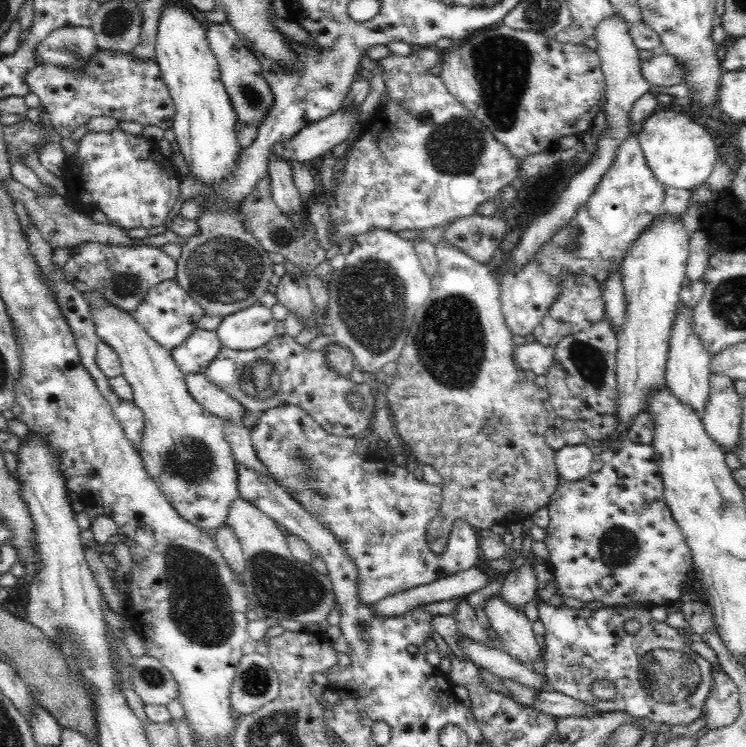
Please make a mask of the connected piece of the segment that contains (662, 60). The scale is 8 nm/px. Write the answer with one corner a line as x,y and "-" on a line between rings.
668,53
652,55
643,61
641,73
652,86
676,86
684,80
684,69

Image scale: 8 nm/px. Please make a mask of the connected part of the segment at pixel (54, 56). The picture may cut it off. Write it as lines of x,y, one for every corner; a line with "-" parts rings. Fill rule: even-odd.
64,26
48,34
34,53
40,66
52,63
77,71
87,65
88,59
98,50
91,27

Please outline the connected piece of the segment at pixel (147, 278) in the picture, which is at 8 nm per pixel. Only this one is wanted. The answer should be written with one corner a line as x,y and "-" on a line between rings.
88,242
73,249
62,268
66,280
73,284
86,300
90,298
91,290
96,289
109,304
127,314
133,314
138,304
144,302
148,290
156,286
156,283
174,279
176,276
177,262
161,248

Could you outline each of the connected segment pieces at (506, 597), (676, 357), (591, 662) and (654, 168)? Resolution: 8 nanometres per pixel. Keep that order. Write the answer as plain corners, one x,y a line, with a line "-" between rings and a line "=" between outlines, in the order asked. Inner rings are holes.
522,565
506,574
499,590
499,597
508,606
513,606
516,610
524,610
524,606
534,600
538,585
532,565
=
681,302
676,305
676,318
669,334
669,347
667,361
665,362
665,379
668,389
686,405
692,407
698,415
704,412
705,402
709,391
709,365
713,354
710,354
700,337
694,333
693,310
683,306
=
537,601
536,603
539,619
542,620
542,624
544,624
545,628
545,640
546,646
544,649
543,659
546,664
546,681
548,681
548,687
546,691
549,692
560,692
565,696
574,698
576,700
580,700
582,702
586,702
586,705
590,705
590,707
594,707
594,709
598,709
600,713
608,713
622,711
626,712
628,715
634,718
646,718
651,722
654,722
658,726
661,724
665,725
690,725
696,719
702,716
702,709
704,708
704,701
708,698
708,694
710,694
710,690
712,690
712,665
710,662
707,662
704,658
702,658
696,652
691,650
692,642
690,639
690,634
686,632
678,633
678,631
668,625
667,623
658,622
652,619
650,615
650,610
645,609
644,607
602,607
597,610
585,608
566,608
564,606
554,607
552,604
548,603
548,601
-
636,618
641,622
641,629
638,633
630,635
624,631
624,623
630,619
-
599,680
608,680
616,685
617,694
613,700
602,701
598,700
591,692
592,684
595,681
=
658,109
636,129
650,171
662,185
670,189
690,191
706,183
717,164
718,151
712,135
695,118
683,113

